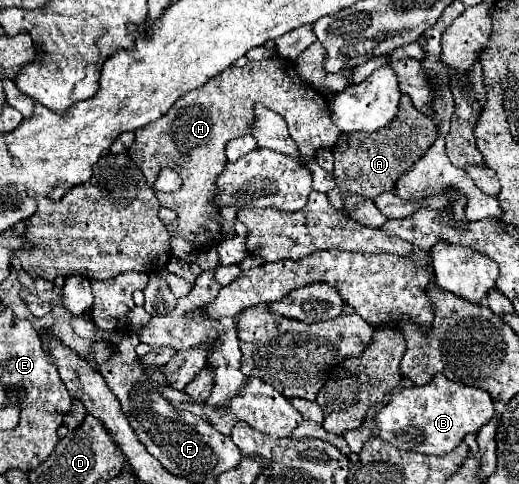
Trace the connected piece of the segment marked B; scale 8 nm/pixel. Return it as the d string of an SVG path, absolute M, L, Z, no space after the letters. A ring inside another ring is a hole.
M437 374L437 378L425 386L411 386L393 394L391 402L375 416L375 424L379 428L379 436L399 450L447 454L459 446L467 434L477 434L493 414L493 398L485 390L457 384L447 380L443 374Z

